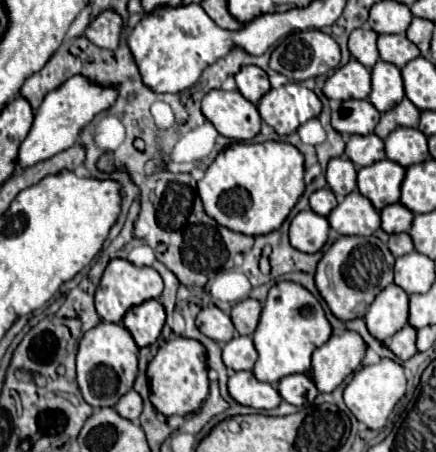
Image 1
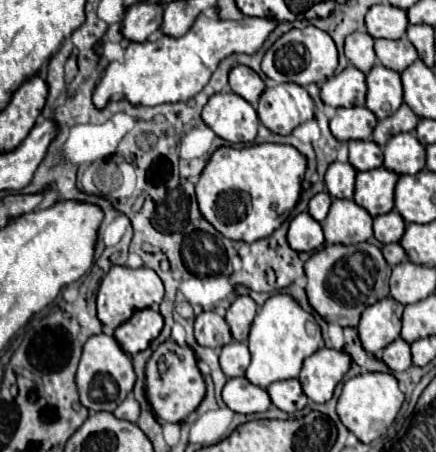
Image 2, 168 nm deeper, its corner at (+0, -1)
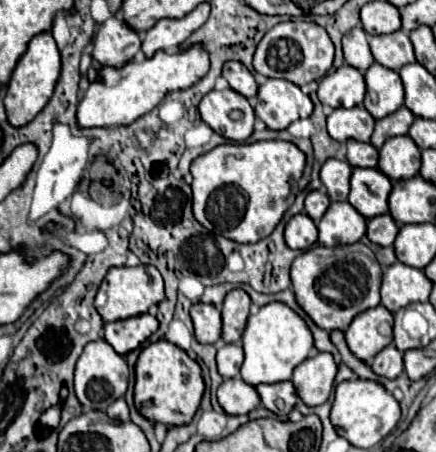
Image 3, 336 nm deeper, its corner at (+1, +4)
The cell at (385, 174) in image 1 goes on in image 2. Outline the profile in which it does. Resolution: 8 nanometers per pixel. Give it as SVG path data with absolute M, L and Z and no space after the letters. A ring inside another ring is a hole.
M386 168L358 172L354 202L362 206L372 218L380 214L388 214L394 208L396 182L398 182L398 176Z

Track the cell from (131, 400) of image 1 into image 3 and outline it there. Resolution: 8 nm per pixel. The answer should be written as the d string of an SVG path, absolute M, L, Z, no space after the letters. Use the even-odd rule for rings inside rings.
M121 397L113 405L109 405L107 407L107 415L113 417L113 419L117 419L117 421L127 421L129 419L129 407L127 407L125 399Z

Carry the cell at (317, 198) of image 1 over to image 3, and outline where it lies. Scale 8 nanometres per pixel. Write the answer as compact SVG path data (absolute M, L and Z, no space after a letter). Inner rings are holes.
M311 191L307 195L307 199L305 199L305 213L315 223L319 223L319 219L325 215L327 207L329 207L329 197L325 193L321 193L321 191Z

